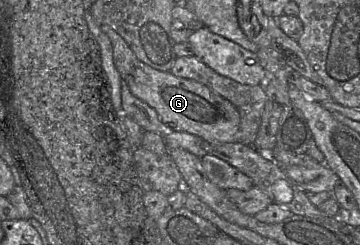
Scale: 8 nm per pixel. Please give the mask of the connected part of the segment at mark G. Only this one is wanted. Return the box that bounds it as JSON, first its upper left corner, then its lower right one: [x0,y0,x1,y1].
[100,25,241,143]

